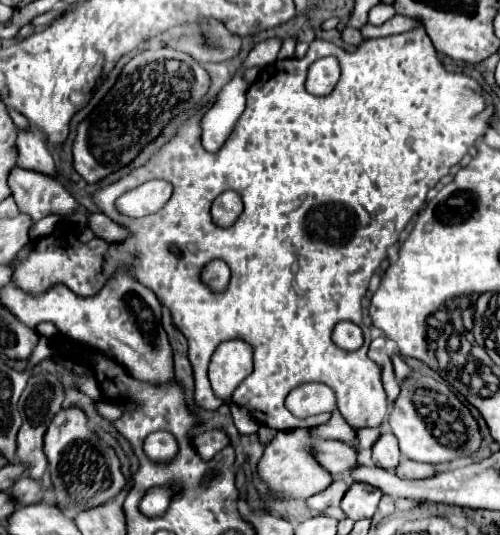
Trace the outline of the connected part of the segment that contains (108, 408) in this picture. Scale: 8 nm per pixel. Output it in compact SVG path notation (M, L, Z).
M98 400L98 402L96 402L96 410L100 412L100 416L102 416L104 420L110 420L110 422L120 418L123 413L120 406L112 402L106 402L106 400Z

